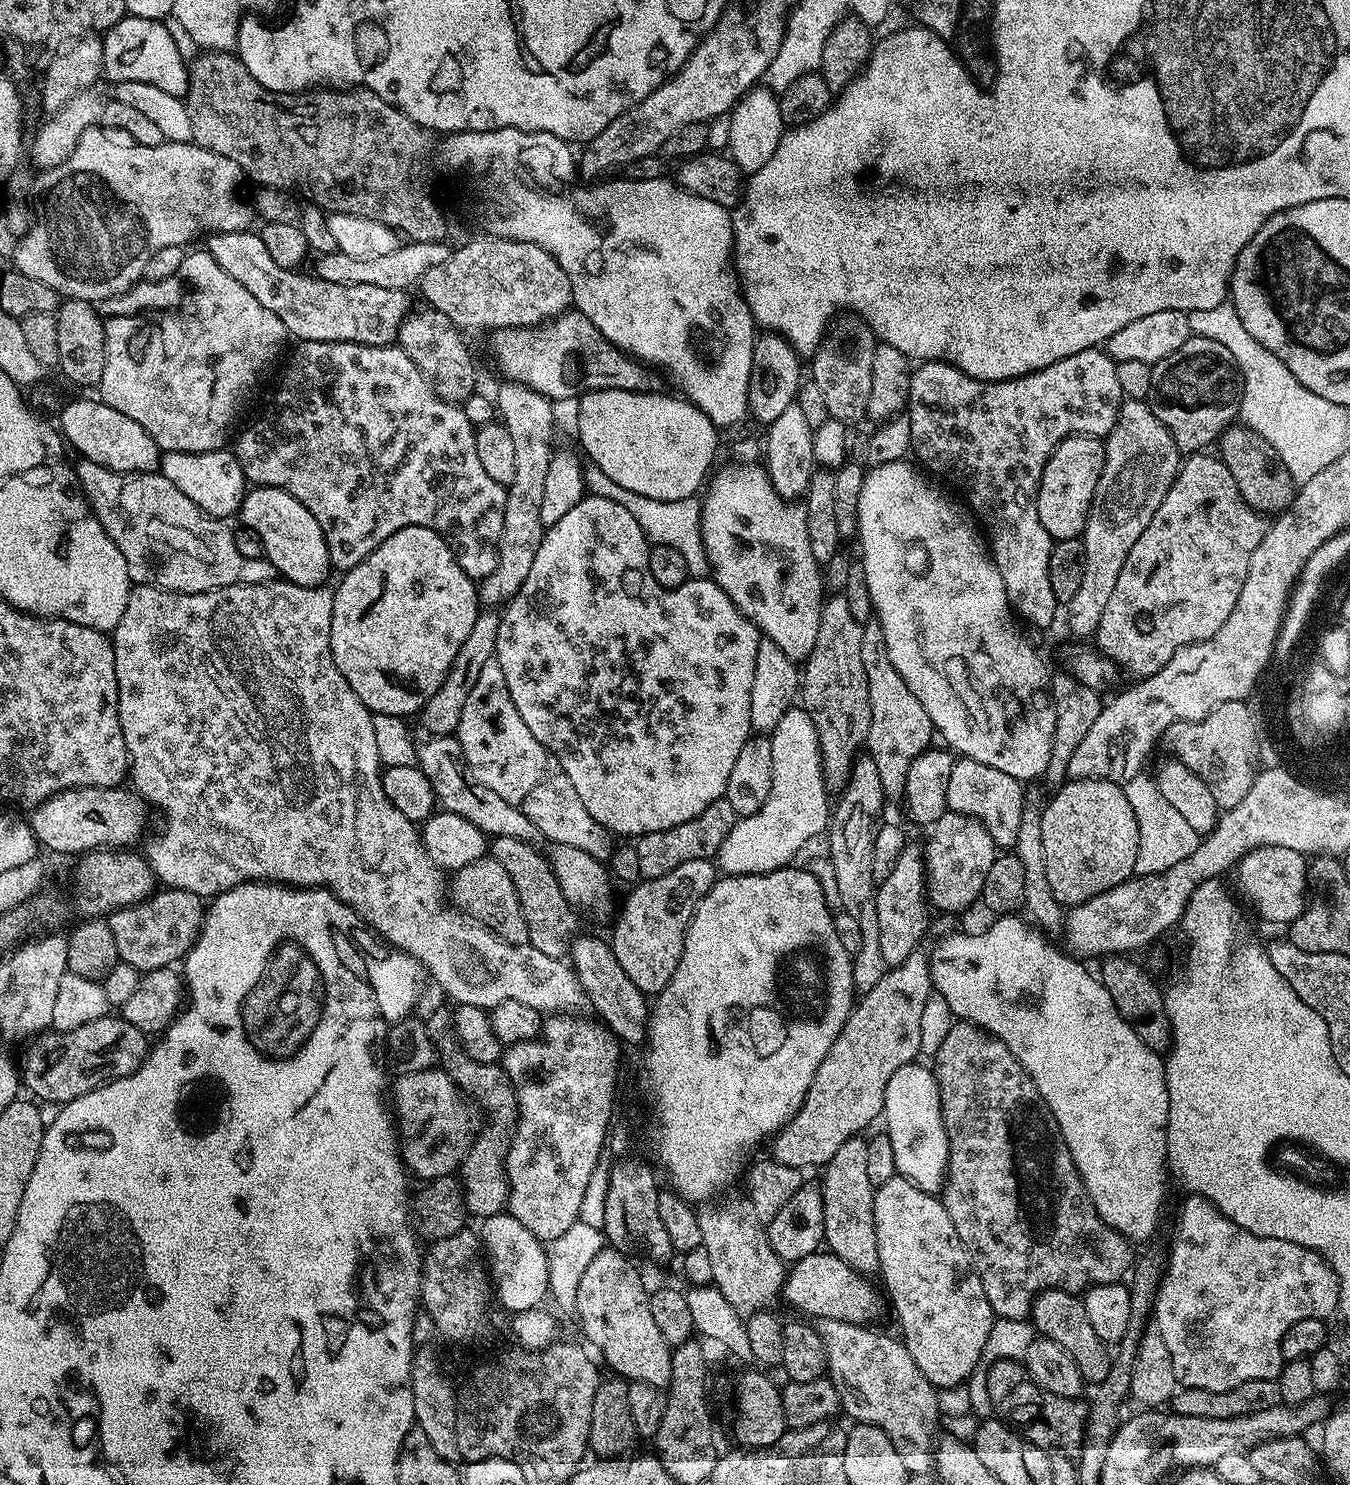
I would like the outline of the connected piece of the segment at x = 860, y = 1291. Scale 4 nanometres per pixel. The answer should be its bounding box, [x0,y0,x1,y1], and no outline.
[782,1250,880,1325]

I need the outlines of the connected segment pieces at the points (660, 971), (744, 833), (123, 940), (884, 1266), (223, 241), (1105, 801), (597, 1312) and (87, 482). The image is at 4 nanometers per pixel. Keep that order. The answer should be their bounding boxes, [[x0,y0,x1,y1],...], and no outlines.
[[610,860,718,994],[719,706,830,876],[106,887,205,974],[874,1176,994,1390],[206,232,410,348],[1041,780,1138,906],[574,1246,672,1390],[74,458,277,592]]

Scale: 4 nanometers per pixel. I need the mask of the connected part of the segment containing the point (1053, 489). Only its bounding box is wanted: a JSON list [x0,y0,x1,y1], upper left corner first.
[1035,436,1104,541]

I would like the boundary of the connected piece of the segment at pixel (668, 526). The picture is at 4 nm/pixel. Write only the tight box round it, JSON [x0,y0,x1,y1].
[584,466,709,578]

